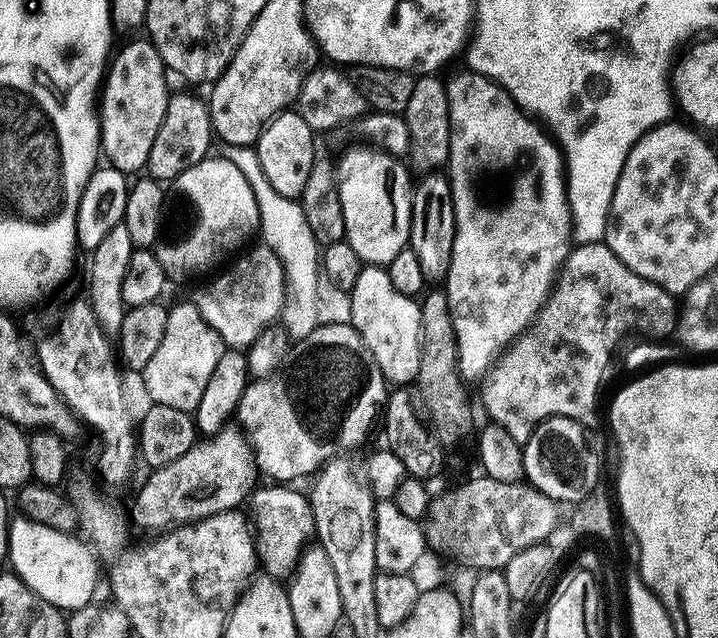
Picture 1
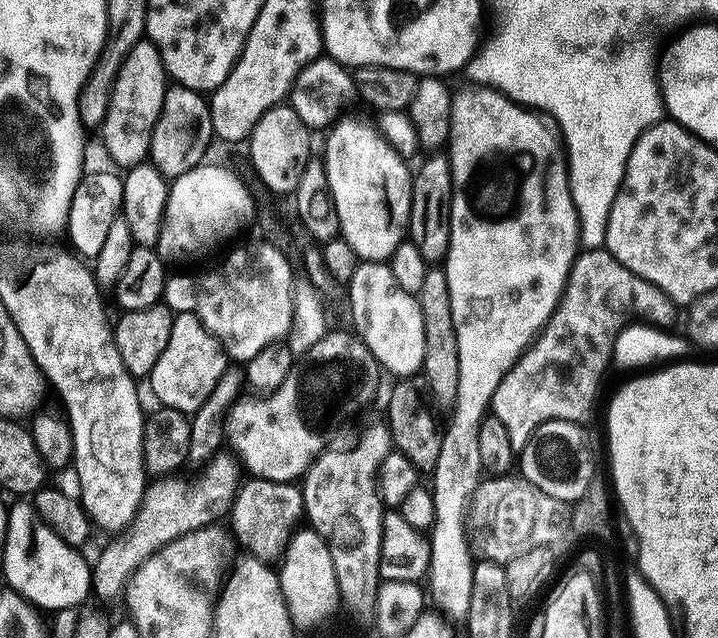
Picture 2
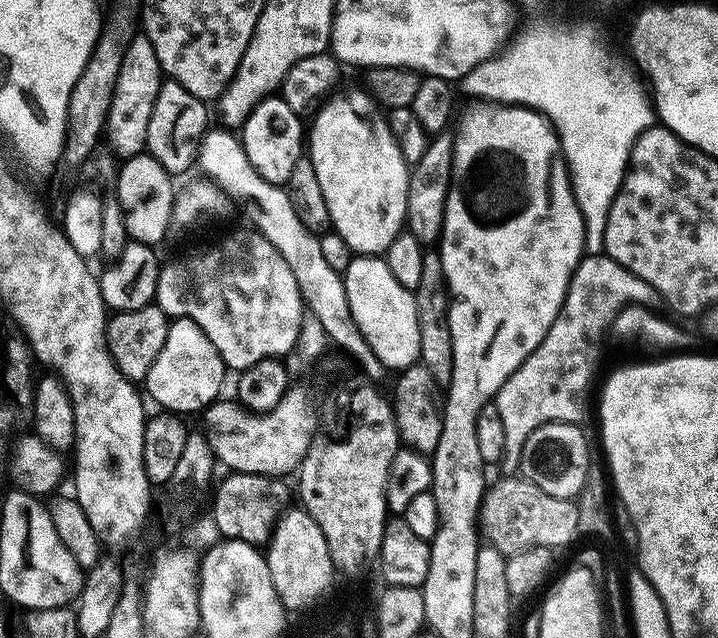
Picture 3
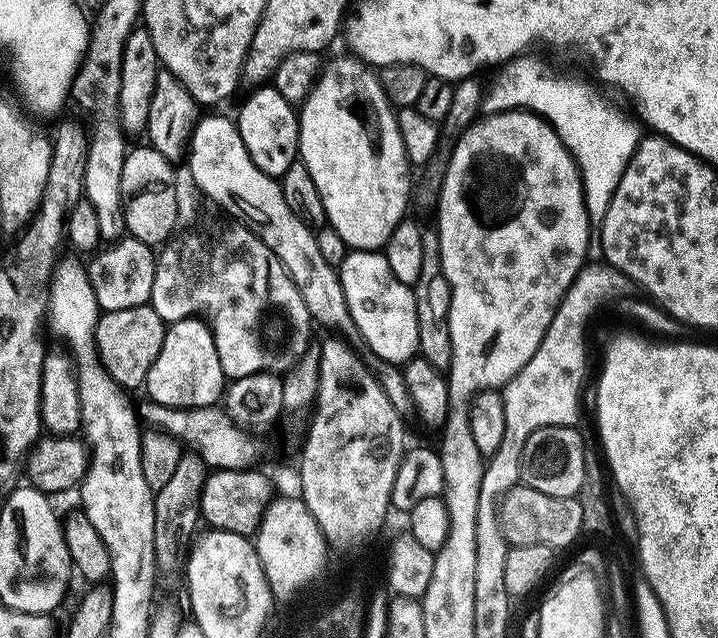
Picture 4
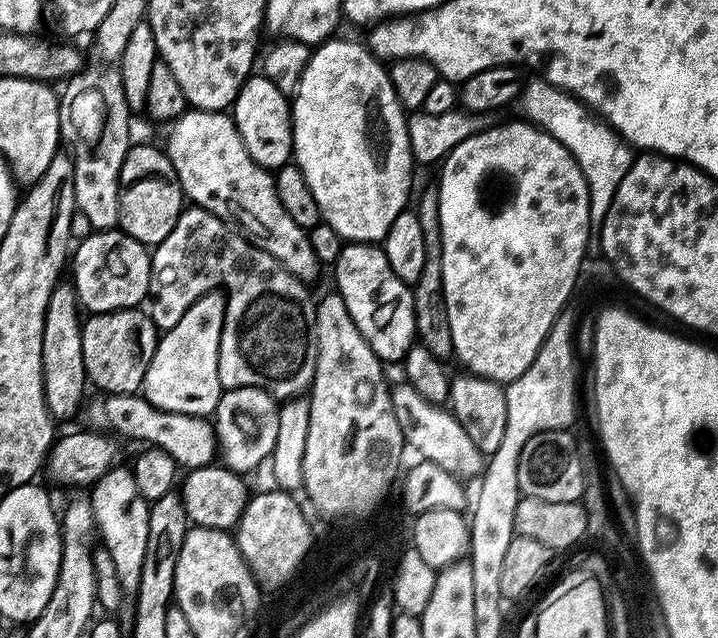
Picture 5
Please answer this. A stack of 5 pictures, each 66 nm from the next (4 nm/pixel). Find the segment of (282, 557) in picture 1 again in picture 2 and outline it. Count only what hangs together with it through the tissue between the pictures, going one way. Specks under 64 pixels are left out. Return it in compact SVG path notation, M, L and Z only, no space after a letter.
M248 478L237 487L230 501L231 514L232 532L245 548L243 551L257 560L274 562L283 555L294 524L304 516L304 494L292 482Z

